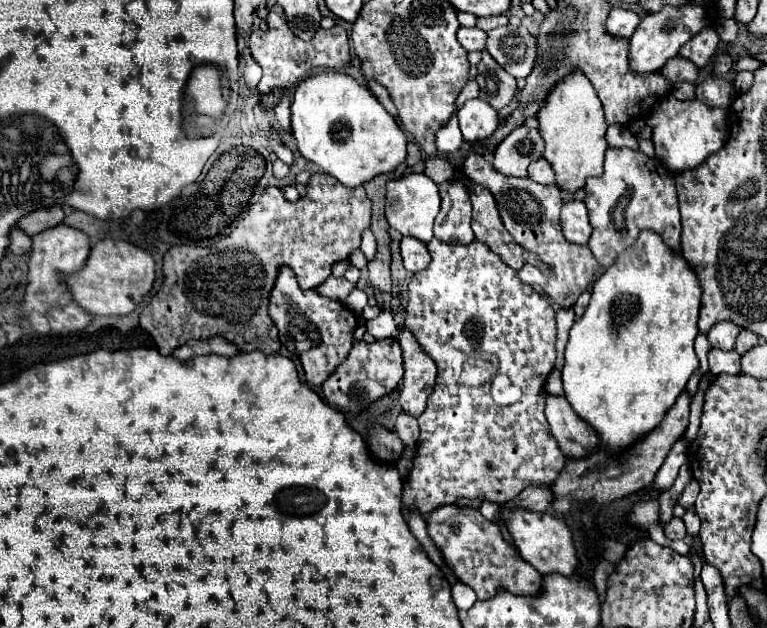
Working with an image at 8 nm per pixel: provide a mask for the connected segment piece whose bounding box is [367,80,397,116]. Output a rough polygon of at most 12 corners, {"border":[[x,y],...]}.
{"border":[[375,81],[367,86],[392,115],[397,109],[387,89]]}

